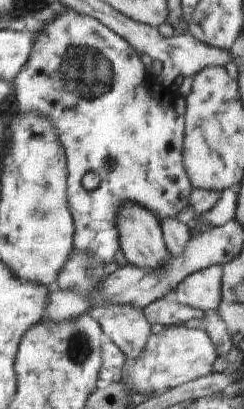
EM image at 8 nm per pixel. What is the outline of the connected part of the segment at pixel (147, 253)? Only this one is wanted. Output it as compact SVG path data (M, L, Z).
M123 202L118 209L116 226L121 251L128 263L144 270L167 266L171 254L167 251L158 217L139 204Z

